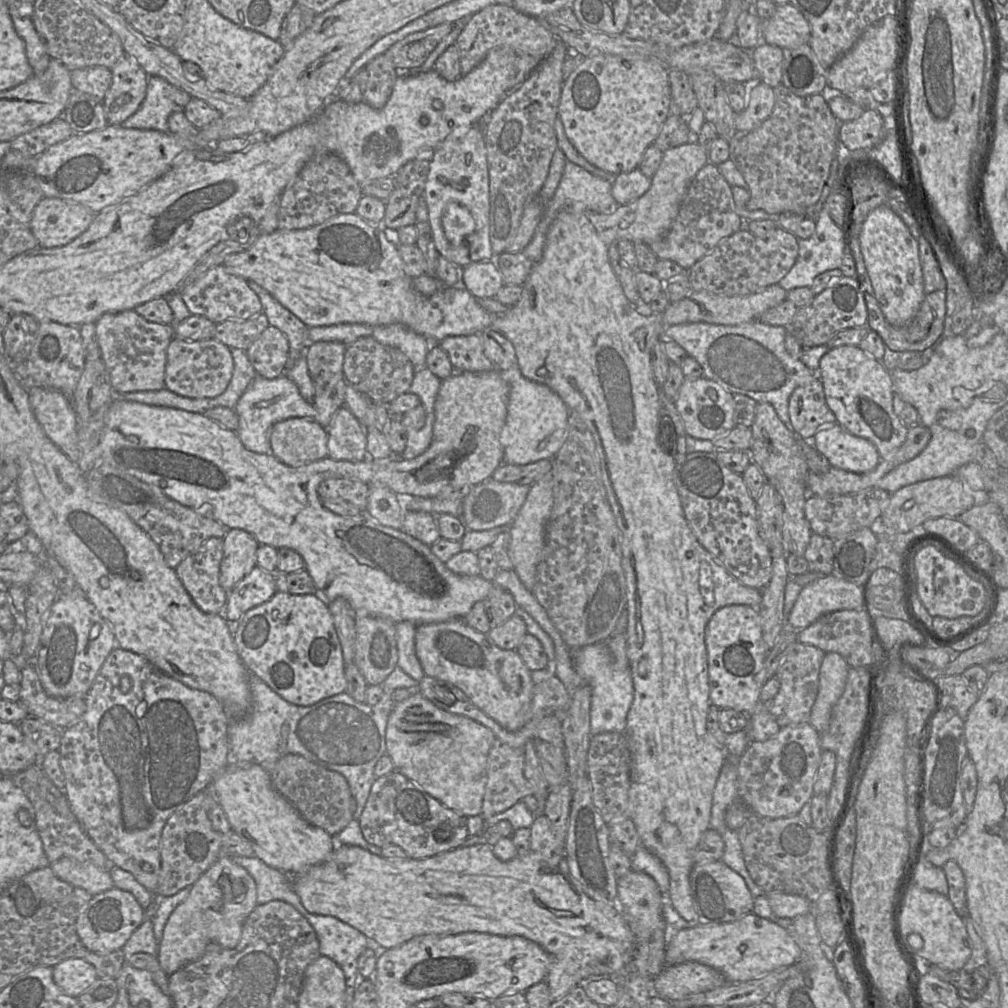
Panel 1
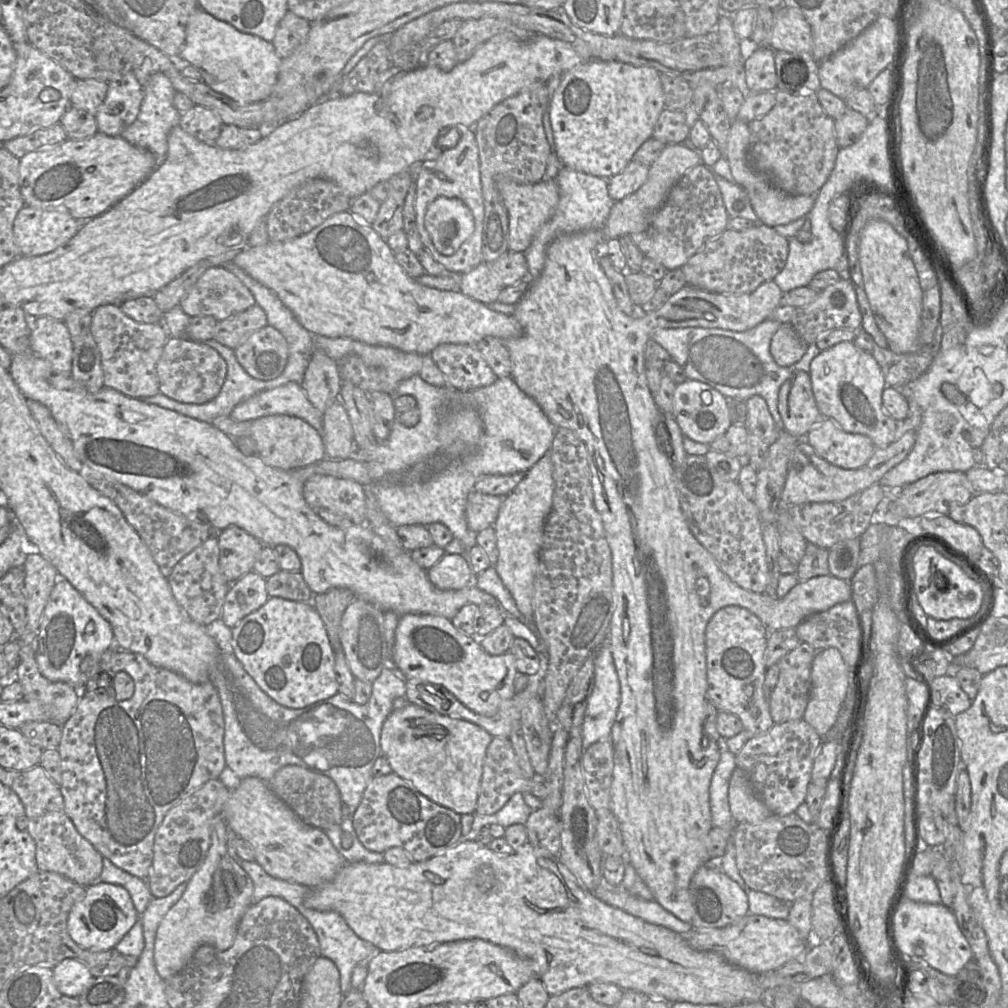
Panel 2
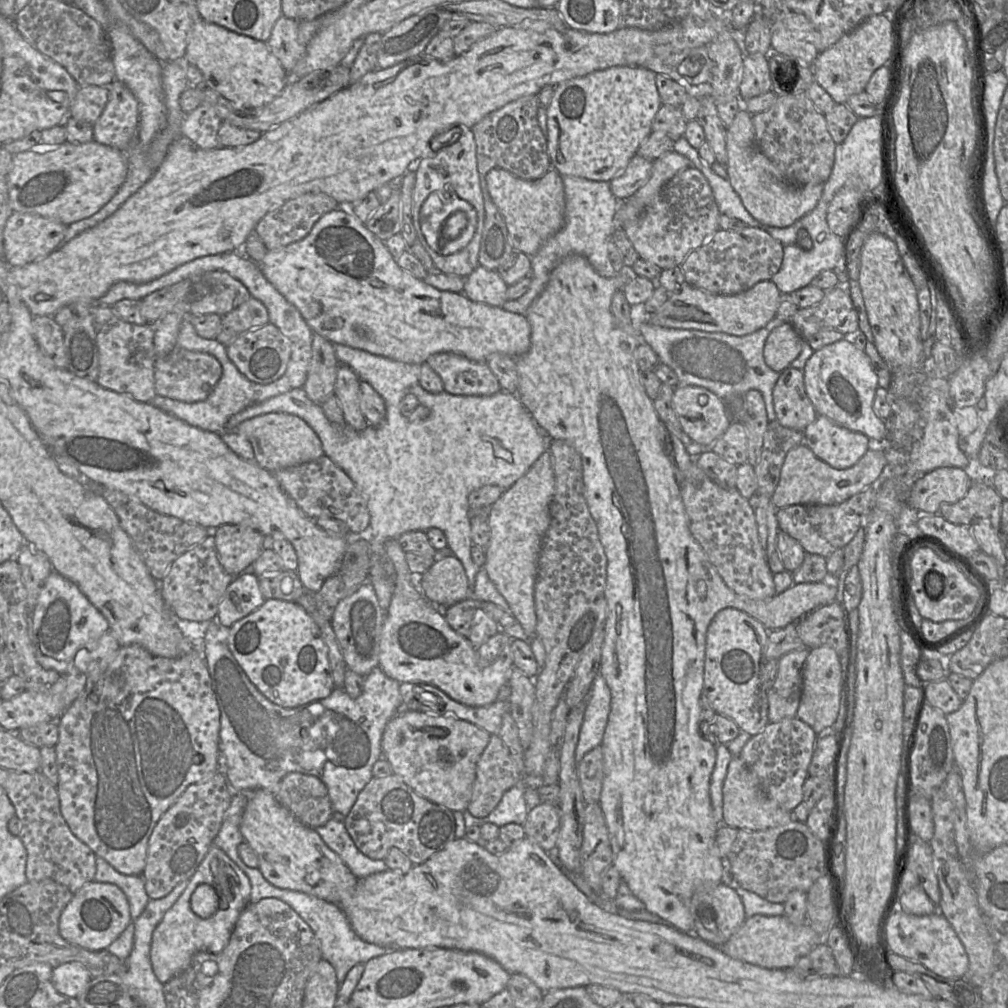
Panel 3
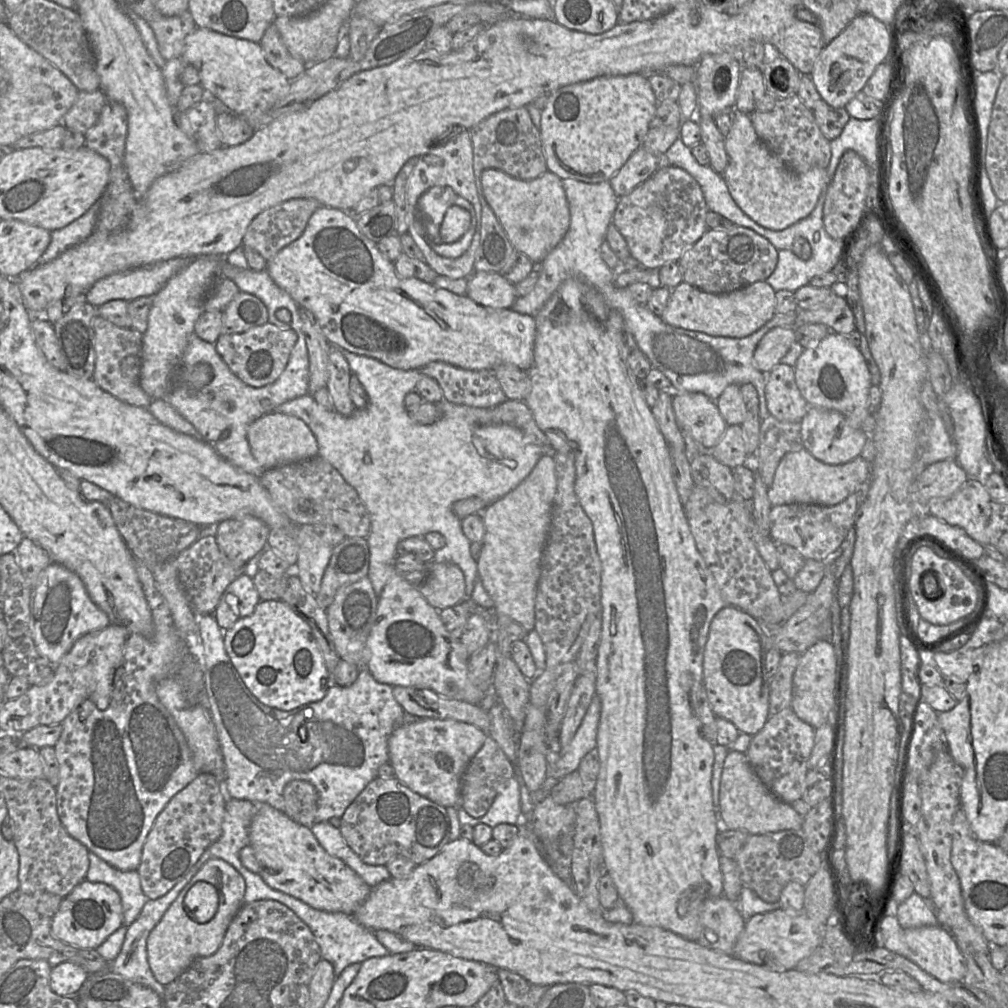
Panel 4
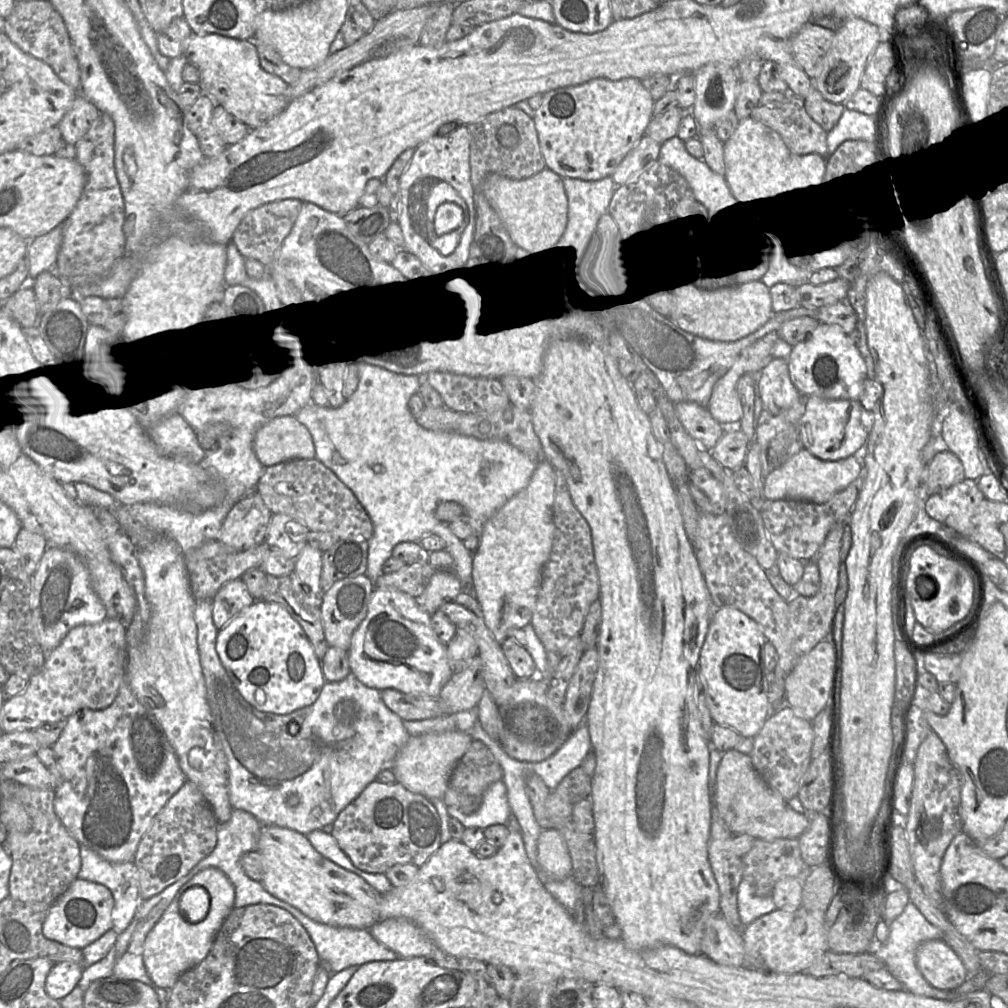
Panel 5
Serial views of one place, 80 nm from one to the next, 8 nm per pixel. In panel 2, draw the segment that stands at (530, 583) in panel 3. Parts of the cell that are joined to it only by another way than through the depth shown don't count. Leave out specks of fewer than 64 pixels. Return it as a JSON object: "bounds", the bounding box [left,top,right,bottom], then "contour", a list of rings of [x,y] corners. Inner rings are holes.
{"bounds":[493,453,554,632],"contour":[[[550,453],[545,454],[526,473],[519,484],[504,497],[497,519],[493,524],[496,532],[497,548],[499,556],[493,565],[501,578],[503,584],[513,597],[521,614],[521,619],[530,629],[535,632],[534,610],[534,580],[540,558],[540,550],[544,538],[544,527],[552,509],[554,495],[553,464]]]}

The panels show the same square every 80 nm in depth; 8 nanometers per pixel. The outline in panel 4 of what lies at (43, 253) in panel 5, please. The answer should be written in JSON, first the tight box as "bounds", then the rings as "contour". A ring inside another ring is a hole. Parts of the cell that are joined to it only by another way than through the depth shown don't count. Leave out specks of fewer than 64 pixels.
{"bounds":[38,201,100,263],"contour":[[[100,201],[96,202],[83,216],[70,224],[51,231],[50,243],[38,263],[48,263],[68,248],[85,240],[95,229]]]}

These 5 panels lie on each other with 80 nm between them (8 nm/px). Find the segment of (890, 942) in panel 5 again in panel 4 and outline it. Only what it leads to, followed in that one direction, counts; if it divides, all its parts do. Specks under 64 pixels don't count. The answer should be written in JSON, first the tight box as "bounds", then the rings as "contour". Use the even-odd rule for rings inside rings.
{"bounds":[896,892,939,928],"contour":[[[916,892],[899,905],[896,917],[903,928],[939,925],[936,915],[928,906],[928,901]]]}

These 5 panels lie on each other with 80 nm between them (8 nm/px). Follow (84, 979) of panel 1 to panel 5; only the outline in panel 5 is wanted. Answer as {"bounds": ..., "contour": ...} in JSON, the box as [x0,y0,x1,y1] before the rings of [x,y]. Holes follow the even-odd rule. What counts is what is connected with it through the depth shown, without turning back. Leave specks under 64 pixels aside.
{"bounds":[45,961,83,1000],"contour":[[[71,961],[55,963],[49,972],[45,991],[54,1000],[61,1000],[68,995],[79,982],[83,965]]]}

